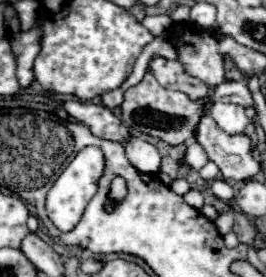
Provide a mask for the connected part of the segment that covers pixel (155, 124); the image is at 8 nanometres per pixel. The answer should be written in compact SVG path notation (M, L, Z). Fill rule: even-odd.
M146 71L144 79L138 85L124 91L124 103L120 107L122 109L122 123L126 123L134 131L154 135L168 145L180 145L192 137L192 131L202 117L202 111L200 111L202 103L204 103L204 99L192 101L182 91L162 87L154 79L154 75L150 71Z

